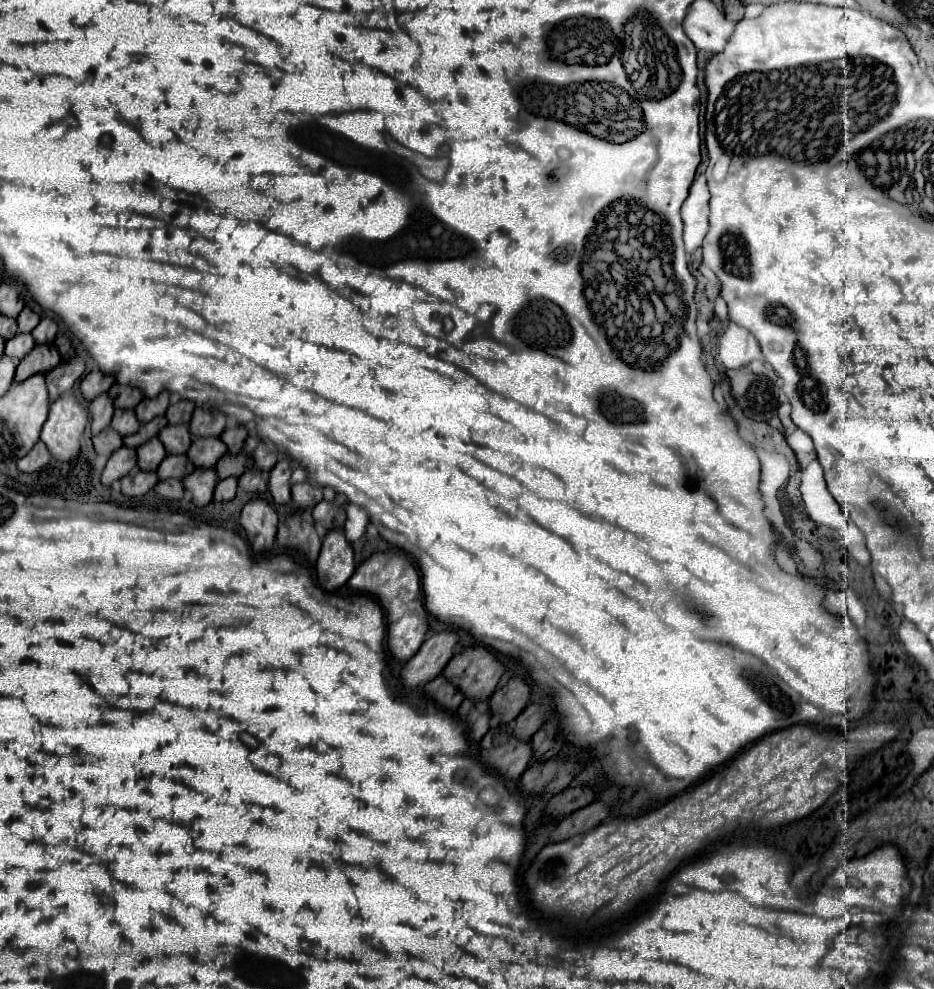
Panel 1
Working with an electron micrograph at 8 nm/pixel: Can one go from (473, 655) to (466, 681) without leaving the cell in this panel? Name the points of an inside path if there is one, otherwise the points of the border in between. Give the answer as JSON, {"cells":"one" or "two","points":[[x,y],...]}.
{"cells":"one","points":[[468,680]]}

